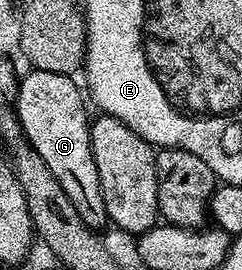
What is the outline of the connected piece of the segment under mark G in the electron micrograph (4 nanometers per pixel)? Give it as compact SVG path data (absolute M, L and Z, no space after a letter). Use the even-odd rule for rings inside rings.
M31 69L30 74L22 78L18 86L18 106L16 113L22 130L30 146L52 168L56 180L60 180L60 188L72 200L76 212L80 212L80 220L91 228L107 225L106 209L100 192L100 176L96 172L96 160L92 156L90 143L91 115L86 115L84 90L74 83L75 79L68 74L44 72Z

